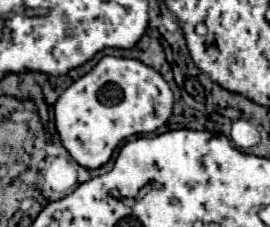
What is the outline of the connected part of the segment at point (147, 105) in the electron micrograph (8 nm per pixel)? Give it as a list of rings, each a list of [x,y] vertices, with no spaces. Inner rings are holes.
[[[104,56],[86,76],[72,82],[54,106],[56,130],[62,146],[84,168],[102,168],[116,146],[132,134],[148,134],[166,124],[172,114],[174,94],[168,82],[150,66]]]

